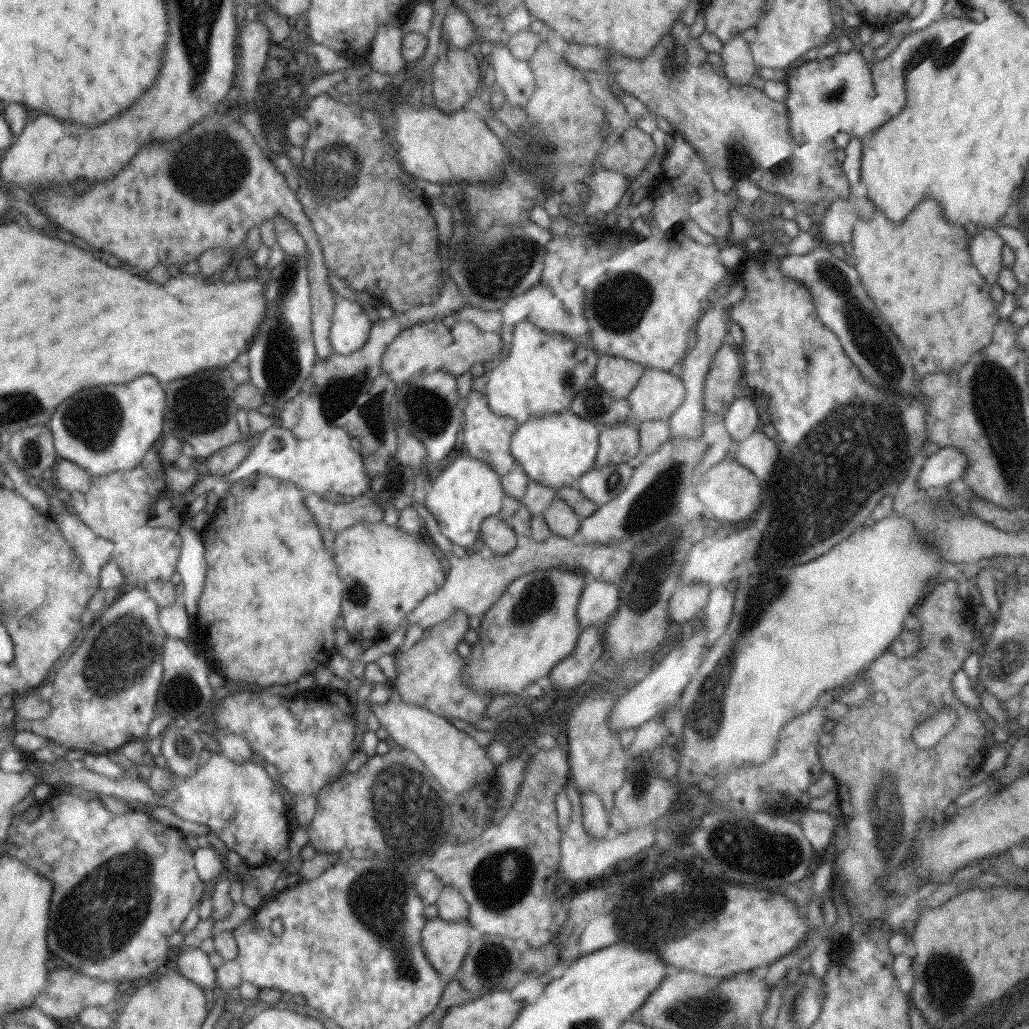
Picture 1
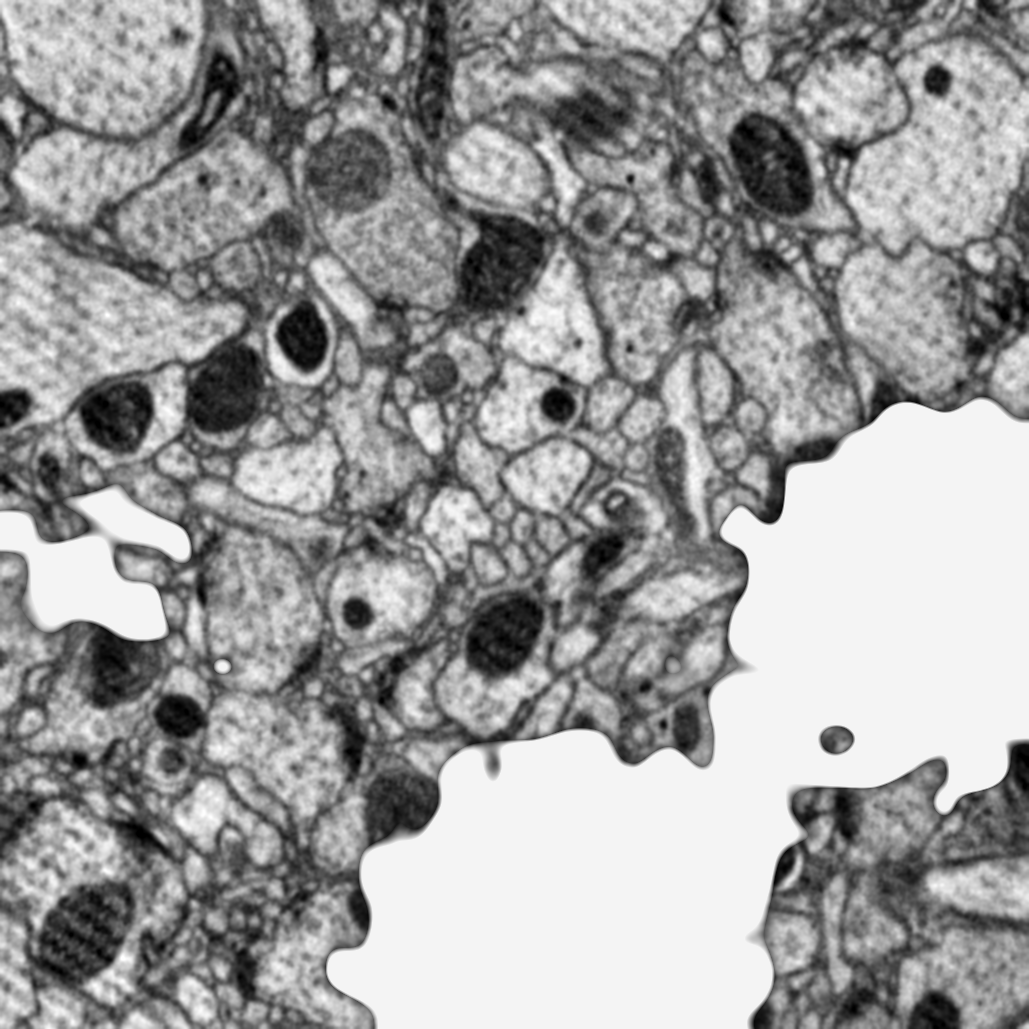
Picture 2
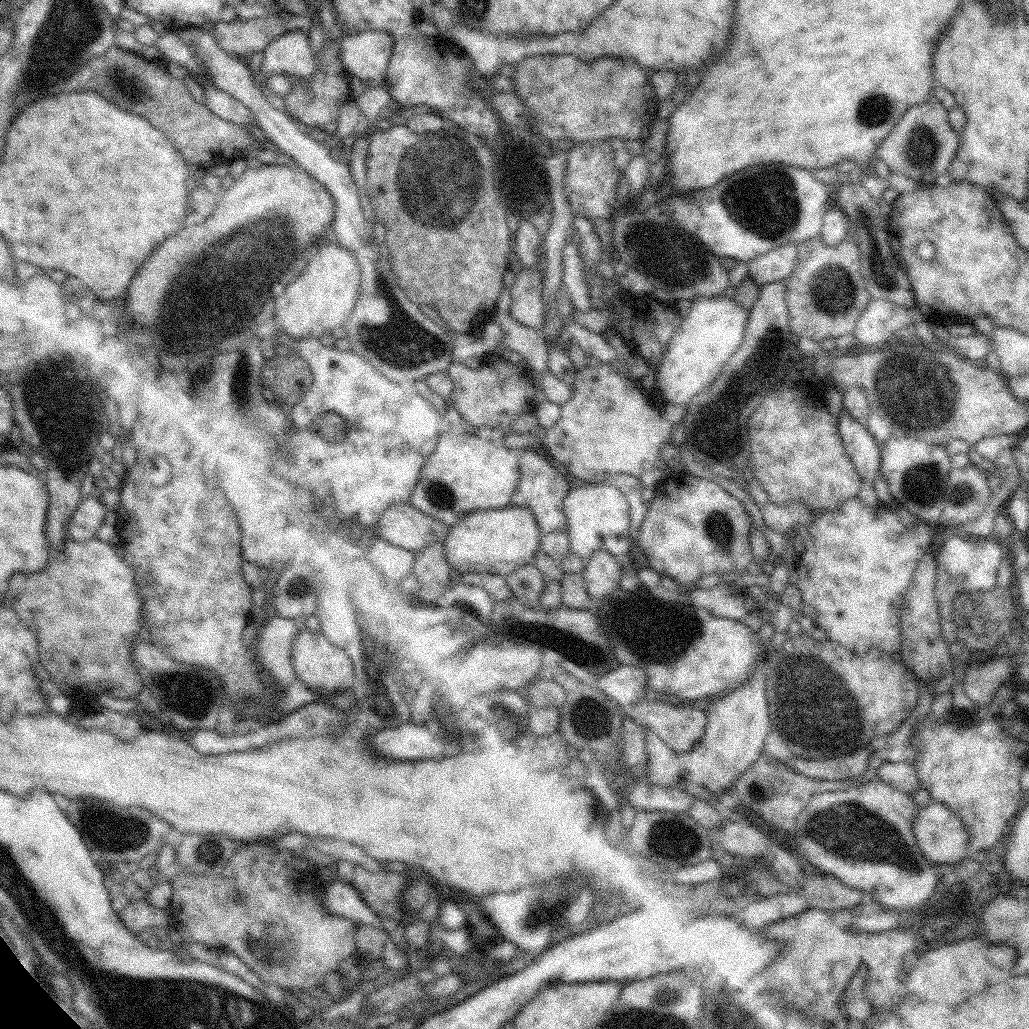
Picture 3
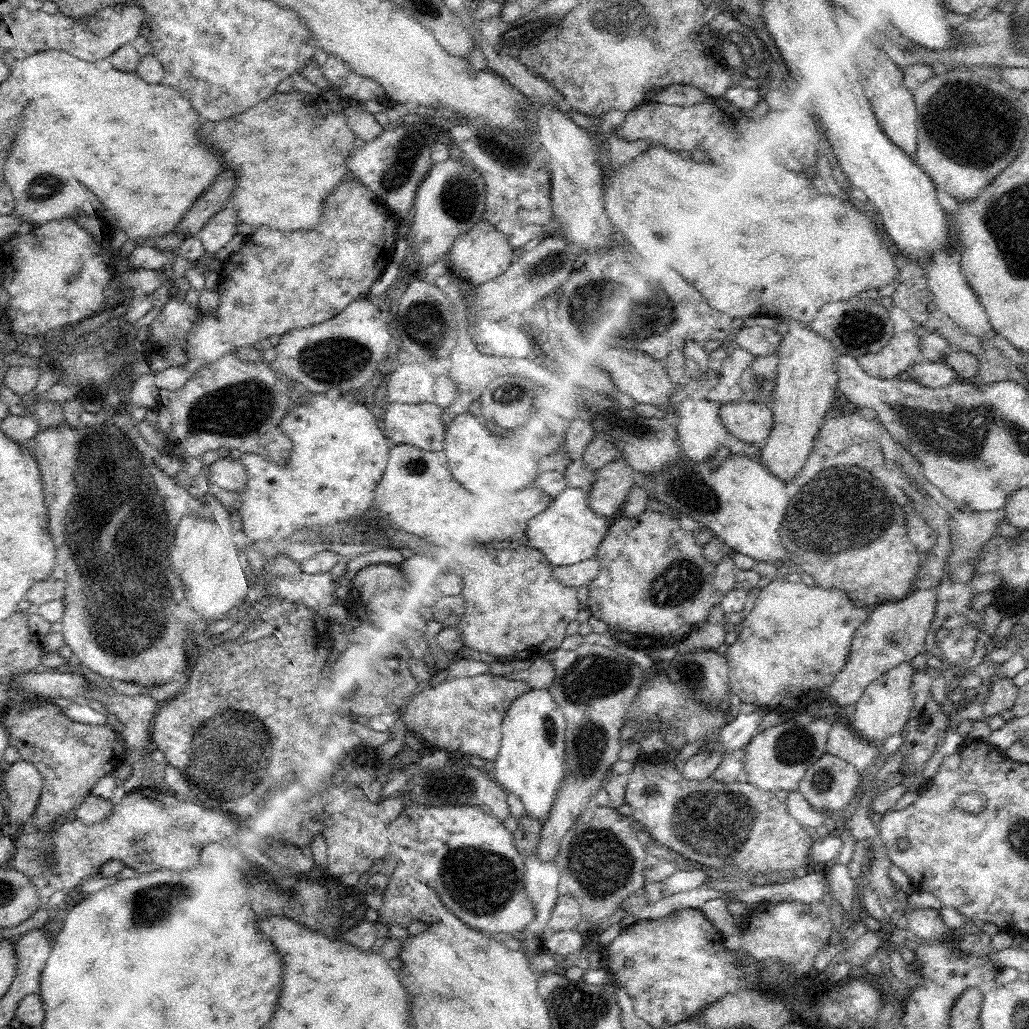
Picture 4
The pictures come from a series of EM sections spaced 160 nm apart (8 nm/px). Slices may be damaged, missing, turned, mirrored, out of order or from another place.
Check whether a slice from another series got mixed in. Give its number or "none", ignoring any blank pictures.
none

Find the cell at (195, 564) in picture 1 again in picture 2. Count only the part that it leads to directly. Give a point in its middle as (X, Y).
(195, 627)

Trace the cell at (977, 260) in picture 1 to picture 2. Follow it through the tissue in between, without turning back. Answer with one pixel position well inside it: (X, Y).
(983, 258)

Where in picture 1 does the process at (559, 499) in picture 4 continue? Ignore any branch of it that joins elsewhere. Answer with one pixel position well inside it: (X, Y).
(466, 494)

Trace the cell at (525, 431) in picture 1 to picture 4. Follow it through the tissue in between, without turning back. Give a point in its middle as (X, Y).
(479, 455)

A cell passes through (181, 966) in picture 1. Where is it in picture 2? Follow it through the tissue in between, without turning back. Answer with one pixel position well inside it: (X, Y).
(201, 1003)

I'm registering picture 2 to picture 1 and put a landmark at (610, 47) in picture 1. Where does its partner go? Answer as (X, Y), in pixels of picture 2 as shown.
(624, 38)

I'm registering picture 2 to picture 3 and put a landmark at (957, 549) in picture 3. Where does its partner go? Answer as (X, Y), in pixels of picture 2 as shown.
(207, 800)

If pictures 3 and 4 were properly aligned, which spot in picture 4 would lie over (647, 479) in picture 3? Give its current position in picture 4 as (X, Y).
(565, 601)

